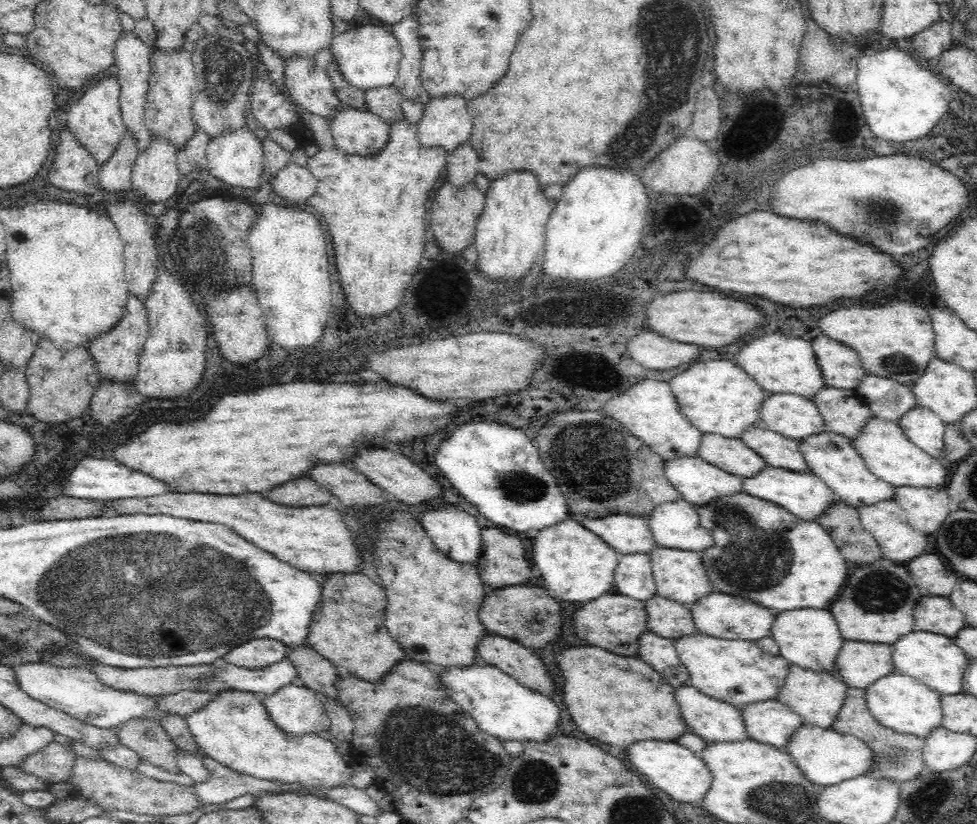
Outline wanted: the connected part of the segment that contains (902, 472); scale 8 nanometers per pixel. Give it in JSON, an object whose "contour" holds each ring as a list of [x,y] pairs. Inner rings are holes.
{"contour":[[[871,416],[863,423],[862,430],[850,439],[850,444],[858,451],[871,474],[893,487],[942,486],[946,482],[947,470],[942,463],[912,444],[896,422]]]}

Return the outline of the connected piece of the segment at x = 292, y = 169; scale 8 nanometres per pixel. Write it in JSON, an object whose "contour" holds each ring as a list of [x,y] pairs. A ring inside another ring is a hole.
{"contour":[[[290,160],[272,176],[274,192],[292,202],[306,202],[314,194],[316,179],[307,166],[299,166]]]}

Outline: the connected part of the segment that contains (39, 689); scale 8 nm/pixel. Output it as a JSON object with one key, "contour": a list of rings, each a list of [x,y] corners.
{"contour":[[[39,661],[18,662],[12,666],[12,670],[18,689],[28,694],[30,698],[98,728],[112,729],[126,722],[128,718],[138,718],[138,716],[157,720],[166,715],[154,707],[152,697],[140,696],[136,693],[120,693],[106,688],[106,685],[98,682],[90,668],[60,668]]]}

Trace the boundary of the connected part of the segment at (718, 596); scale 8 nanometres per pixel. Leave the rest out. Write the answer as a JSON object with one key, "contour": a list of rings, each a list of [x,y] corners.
{"contour":[[[716,592],[703,595],[702,598],[698,598],[688,608],[698,632],[726,640],[755,641],[762,651],[772,656],[779,655],[778,643],[770,637],[770,628],[775,620],[775,614],[770,609],[742,597]]]}

